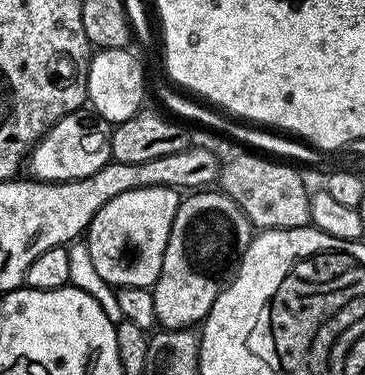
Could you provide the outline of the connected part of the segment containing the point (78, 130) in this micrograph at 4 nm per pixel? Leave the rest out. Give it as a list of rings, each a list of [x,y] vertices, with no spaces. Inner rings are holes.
[[[80,110],[65,114],[31,149],[27,168],[34,179],[47,183],[83,180],[101,170],[111,160],[111,130],[113,125],[94,110]]]

